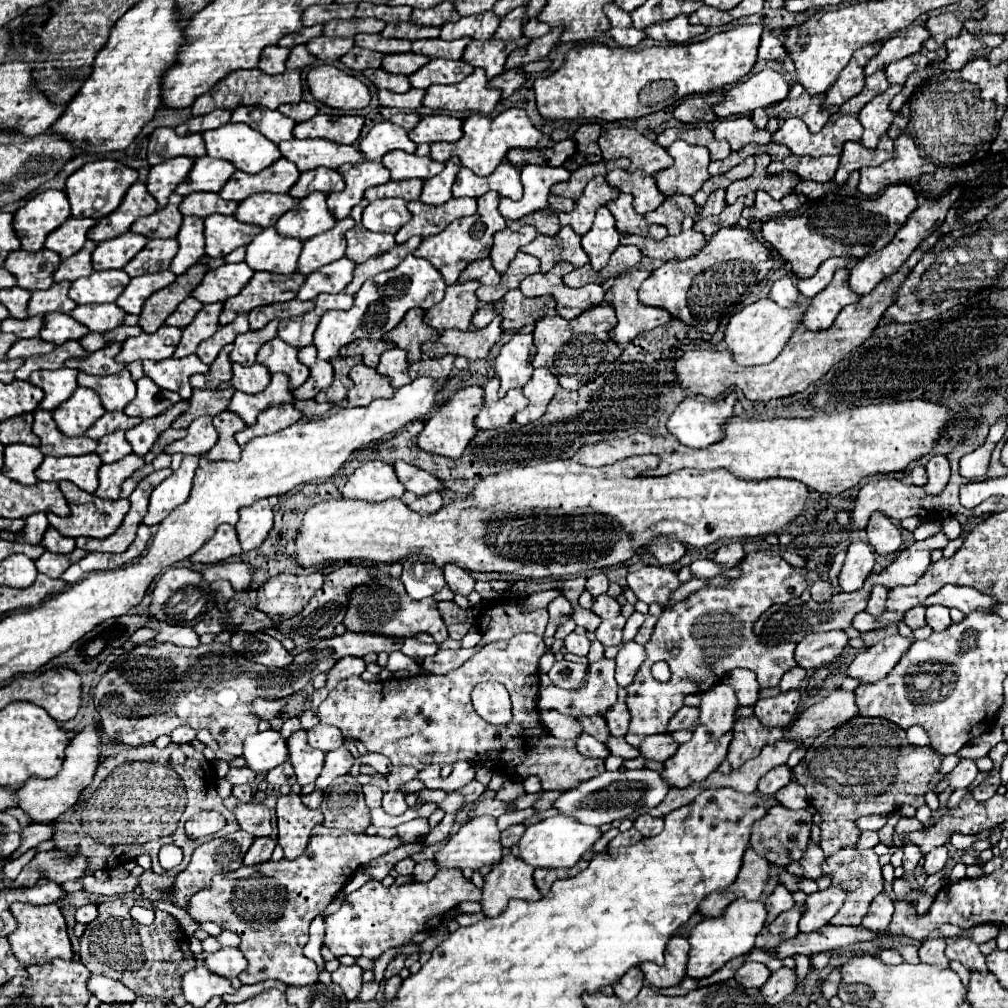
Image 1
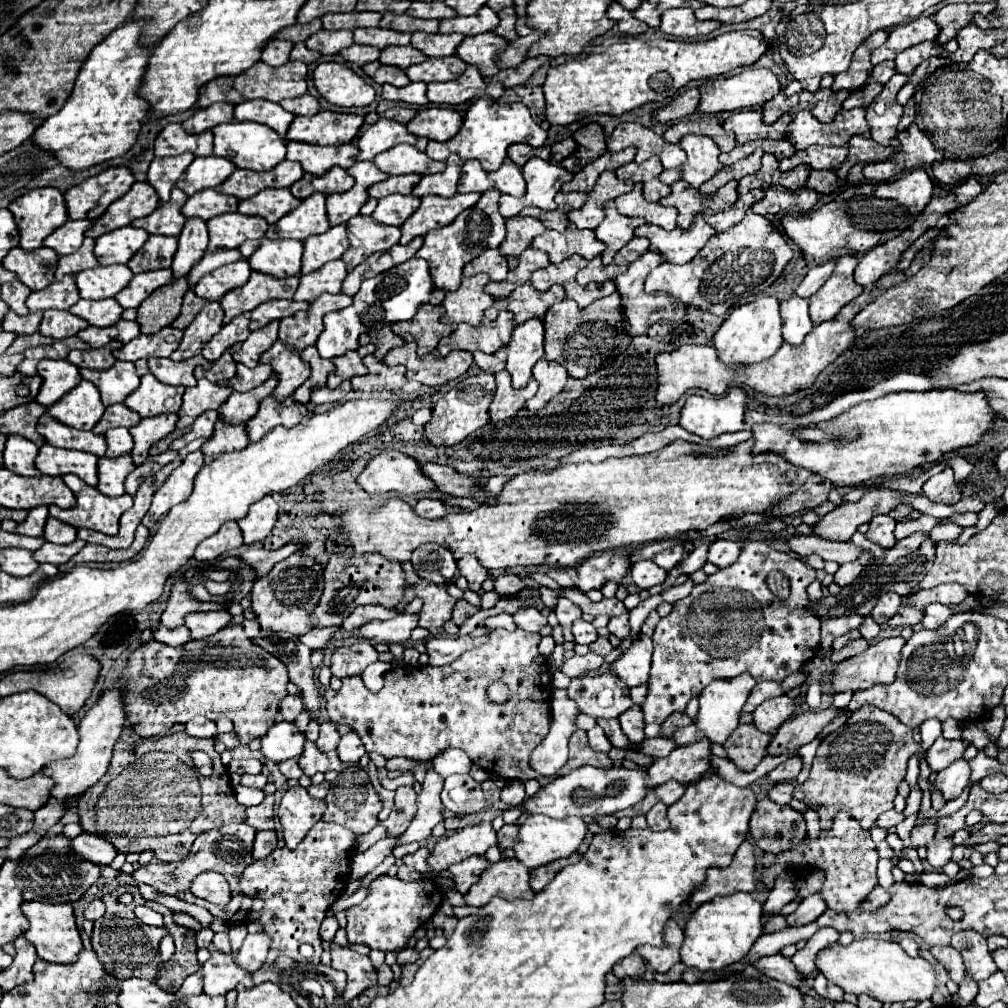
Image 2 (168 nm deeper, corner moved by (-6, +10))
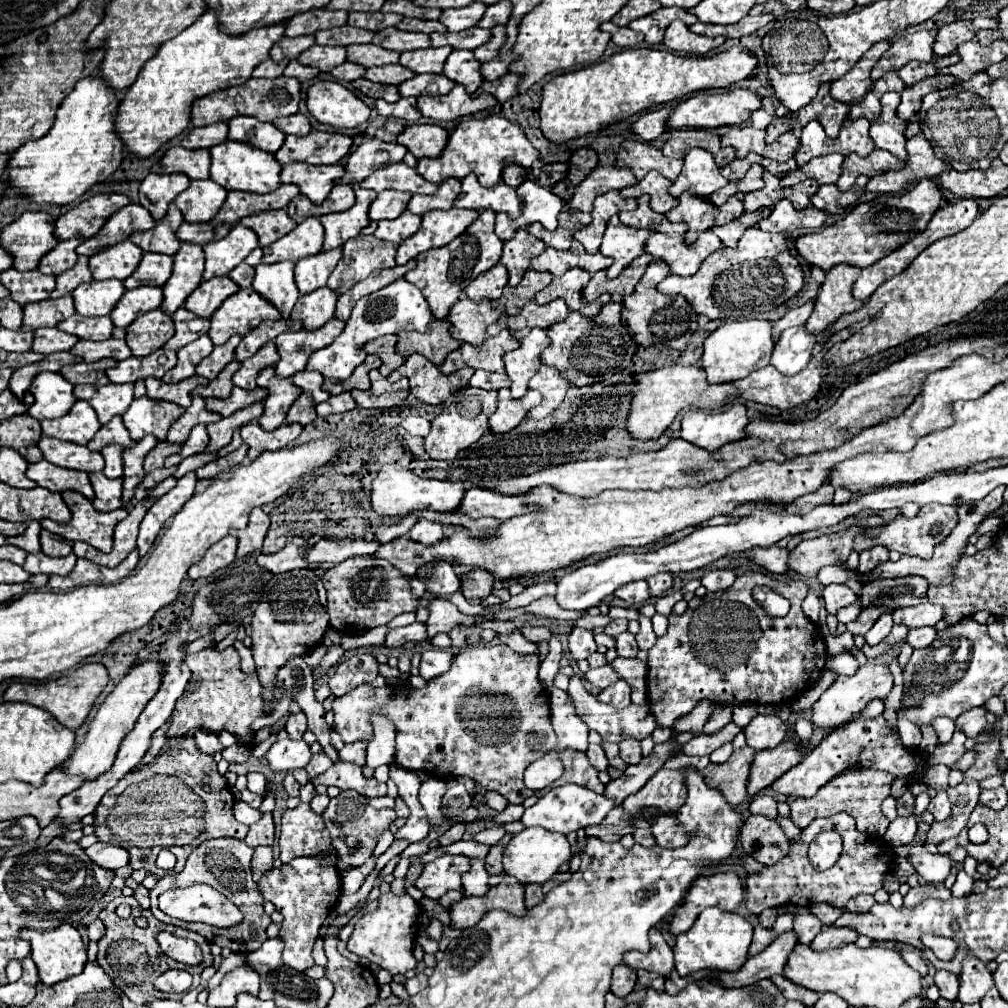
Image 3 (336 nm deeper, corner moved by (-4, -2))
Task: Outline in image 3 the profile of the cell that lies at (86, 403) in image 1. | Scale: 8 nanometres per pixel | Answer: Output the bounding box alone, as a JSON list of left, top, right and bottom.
[42,401,100,445]

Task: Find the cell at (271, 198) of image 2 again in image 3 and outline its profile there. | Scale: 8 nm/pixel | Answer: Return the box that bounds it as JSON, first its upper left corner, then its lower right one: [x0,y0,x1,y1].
[240,209,296,247]

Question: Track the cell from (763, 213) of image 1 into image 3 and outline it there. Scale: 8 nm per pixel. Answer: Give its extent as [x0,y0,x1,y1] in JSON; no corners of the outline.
[758,199,802,233]

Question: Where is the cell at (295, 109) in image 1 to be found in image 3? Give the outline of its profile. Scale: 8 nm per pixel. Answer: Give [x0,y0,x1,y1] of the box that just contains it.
[272,113,310,137]

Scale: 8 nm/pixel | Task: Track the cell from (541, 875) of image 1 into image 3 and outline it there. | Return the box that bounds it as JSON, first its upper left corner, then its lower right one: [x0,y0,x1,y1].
[526,885,544,907]

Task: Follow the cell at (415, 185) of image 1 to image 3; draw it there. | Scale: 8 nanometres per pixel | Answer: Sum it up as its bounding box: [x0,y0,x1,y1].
[370,191,410,221]

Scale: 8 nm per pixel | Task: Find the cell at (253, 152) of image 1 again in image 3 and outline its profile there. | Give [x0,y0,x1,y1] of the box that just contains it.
[210,141,282,193]

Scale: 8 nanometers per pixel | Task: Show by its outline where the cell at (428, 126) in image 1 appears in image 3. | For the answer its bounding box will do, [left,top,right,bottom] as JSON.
[396,125,448,159]

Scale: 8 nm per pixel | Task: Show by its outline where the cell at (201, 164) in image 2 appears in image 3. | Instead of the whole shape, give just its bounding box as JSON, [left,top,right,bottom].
[174,179,228,223]

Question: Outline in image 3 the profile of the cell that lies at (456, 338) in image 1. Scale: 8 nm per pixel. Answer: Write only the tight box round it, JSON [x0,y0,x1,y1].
[440,331,520,375]

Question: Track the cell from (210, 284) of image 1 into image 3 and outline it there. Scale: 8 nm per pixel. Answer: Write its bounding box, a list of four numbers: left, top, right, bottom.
[184,277,238,317]

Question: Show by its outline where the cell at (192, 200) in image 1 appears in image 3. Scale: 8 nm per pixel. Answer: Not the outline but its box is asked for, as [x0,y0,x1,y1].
[176,223,230,245]

